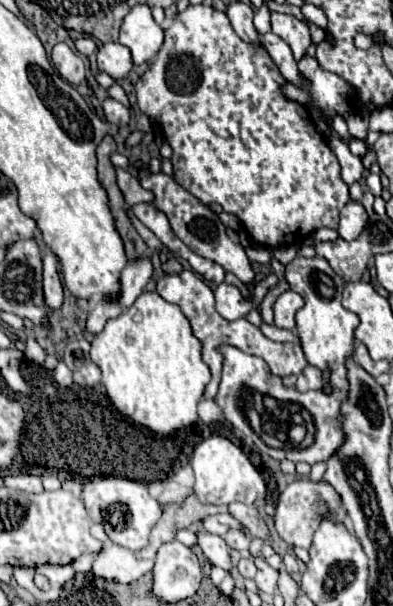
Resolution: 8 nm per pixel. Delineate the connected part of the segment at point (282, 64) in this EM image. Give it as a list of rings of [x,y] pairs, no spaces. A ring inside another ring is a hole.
[[[272,32],[262,34],[262,44],[264,44],[266,52],[270,54],[270,58],[274,60],[274,64],[280,68],[282,76],[288,82],[296,84],[296,86],[304,86],[304,78],[298,72],[298,66],[296,66],[294,58],[292,58],[292,50],[288,48],[288,44],[284,40],[280,40],[280,36],[276,36]]]

